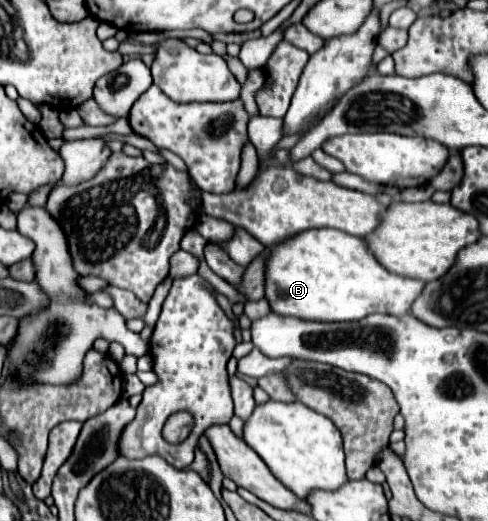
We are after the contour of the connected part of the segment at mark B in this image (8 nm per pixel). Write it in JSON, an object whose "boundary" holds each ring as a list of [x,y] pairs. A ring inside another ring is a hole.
{"boundary":[[[302,231],[302,235],[292,235],[278,247],[268,247],[266,257],[266,295],[264,299],[270,303],[272,313],[282,317],[296,317],[304,321],[358,321],[372,313],[388,313],[388,315],[404,315],[410,311],[410,303],[422,291],[424,281],[408,279],[386,271],[368,251],[366,243],[354,235],[346,235],[344,231]]]}

